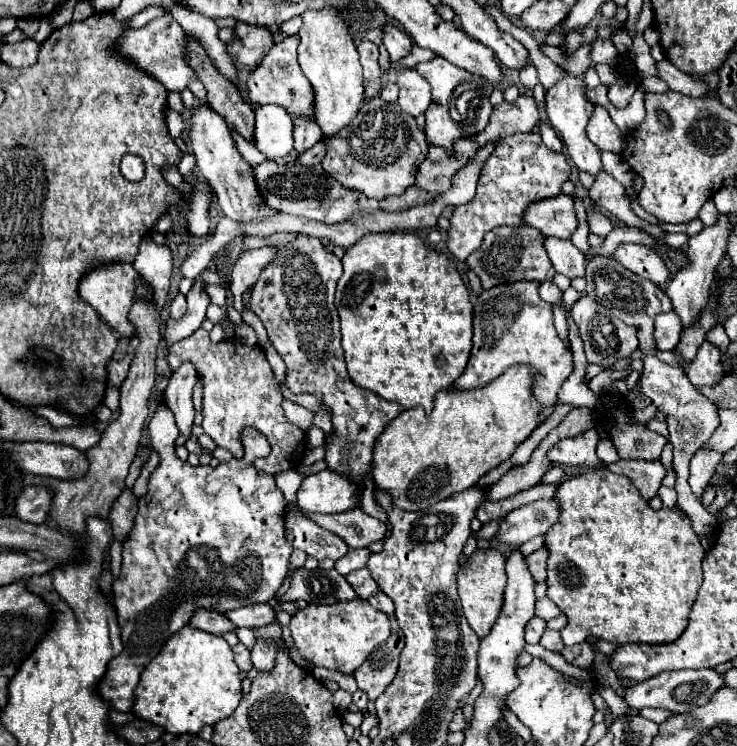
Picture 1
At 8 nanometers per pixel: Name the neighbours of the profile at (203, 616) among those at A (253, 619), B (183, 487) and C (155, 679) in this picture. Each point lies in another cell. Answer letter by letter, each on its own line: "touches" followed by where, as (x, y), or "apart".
A: touches (229, 620)
B: touches (206, 608)
C: touches (205, 631)

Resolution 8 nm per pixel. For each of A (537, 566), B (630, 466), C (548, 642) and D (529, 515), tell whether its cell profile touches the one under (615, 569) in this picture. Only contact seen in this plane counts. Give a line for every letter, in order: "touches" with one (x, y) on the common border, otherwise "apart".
A: touches (546, 561)
B: touches (629, 481)
C: touches (561, 639)
D: touches (559, 516)

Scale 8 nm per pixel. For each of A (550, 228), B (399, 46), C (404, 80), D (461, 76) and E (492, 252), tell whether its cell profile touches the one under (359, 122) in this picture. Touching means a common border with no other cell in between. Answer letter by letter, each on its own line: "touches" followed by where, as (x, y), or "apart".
A: apart
B: apart
C: touches (404, 111)
D: touches (425, 138)
E: apart

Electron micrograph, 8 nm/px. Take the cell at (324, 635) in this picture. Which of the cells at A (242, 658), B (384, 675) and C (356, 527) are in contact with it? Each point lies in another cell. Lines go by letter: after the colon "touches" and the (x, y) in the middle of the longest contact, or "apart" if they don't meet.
A: apart
B: touches (372, 651)
C: apart

